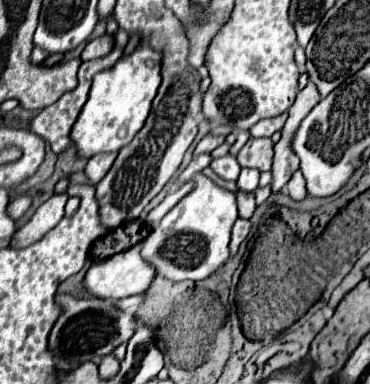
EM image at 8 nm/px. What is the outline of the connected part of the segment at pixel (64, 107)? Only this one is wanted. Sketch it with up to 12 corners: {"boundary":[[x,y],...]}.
{"boundary":[[114,46],[104,58],[82,62],[76,90],[44,108],[30,130],[54,154],[72,146],[70,130],[88,100],[94,74],[122,56]]}

